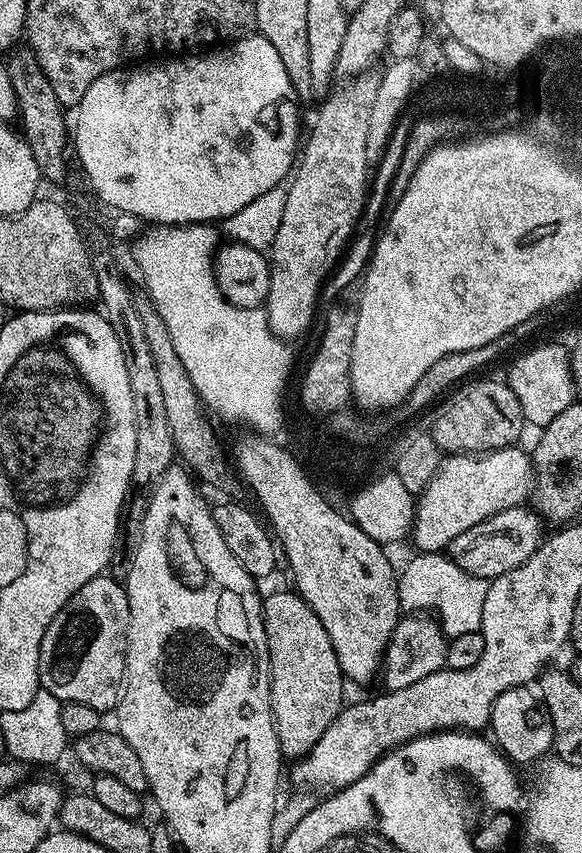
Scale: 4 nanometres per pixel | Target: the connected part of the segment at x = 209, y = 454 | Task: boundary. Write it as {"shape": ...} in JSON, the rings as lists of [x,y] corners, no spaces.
{"shape":[[[144,298],[139,301],[142,326],[145,327],[146,342],[150,342],[150,352],[154,355],[155,369],[158,371],[158,382],[162,389],[162,402],[165,403],[166,418],[171,428],[172,441],[177,446],[181,461],[202,481],[219,484],[226,474],[226,462],[222,448],[209,422],[202,418],[202,402],[182,366],[181,359],[174,350],[173,340],[162,316],[156,312],[152,301]]]}

